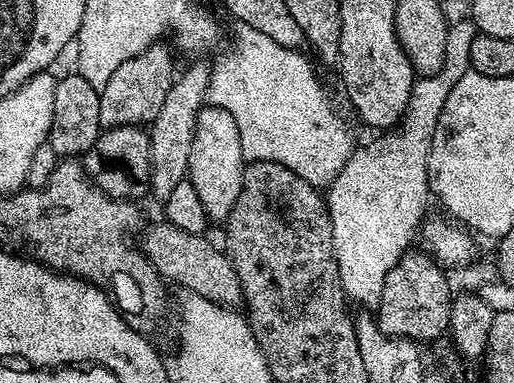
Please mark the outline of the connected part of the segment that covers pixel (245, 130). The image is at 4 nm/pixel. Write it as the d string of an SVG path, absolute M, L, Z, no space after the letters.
M241 25L237 29L233 39L235 47L231 51L231 63L223 63L219 69L212 70L207 95L216 108L227 110L232 115L239 131L242 158L248 162L279 162L318 187L332 184L349 161L355 145L348 127L329 106L310 63L297 49L283 47L255 28Z

